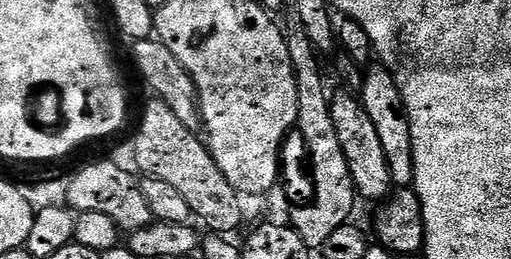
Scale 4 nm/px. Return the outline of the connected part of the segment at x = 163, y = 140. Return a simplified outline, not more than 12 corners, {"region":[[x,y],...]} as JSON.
{"region":[[149,100],[135,170],[167,181],[209,232],[246,223],[205,140]]}

